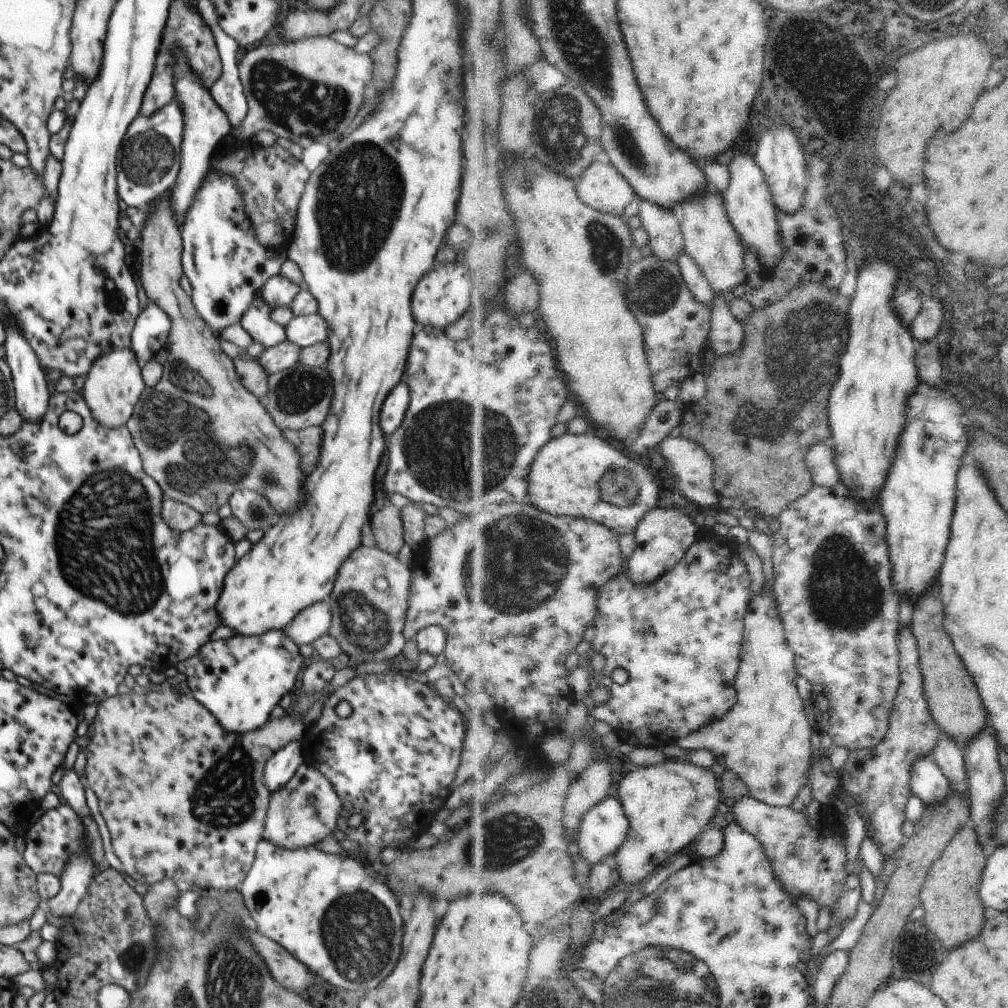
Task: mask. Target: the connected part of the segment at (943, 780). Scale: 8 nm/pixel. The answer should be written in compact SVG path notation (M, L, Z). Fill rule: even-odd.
M933 755L916 760L912 786L924 808L944 802L946 796L951 793L947 776L944 776L943 769L936 764Z

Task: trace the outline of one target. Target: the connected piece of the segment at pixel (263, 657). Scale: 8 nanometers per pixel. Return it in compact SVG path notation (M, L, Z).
M273 629L264 635L246 637L236 634L228 640L209 641L196 655L178 662L176 669L186 676L194 699L200 702L227 732L246 733L267 725L282 696L296 693L295 685L305 663L306 659L300 654L299 646L287 635L282 634L282 631Z

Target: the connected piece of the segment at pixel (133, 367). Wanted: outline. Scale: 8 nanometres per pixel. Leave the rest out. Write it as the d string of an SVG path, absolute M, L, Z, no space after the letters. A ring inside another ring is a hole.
M115 347L93 361L85 375L83 398L95 420L103 426L117 428L126 425L134 411L136 402L145 393L141 376L141 364L130 347Z

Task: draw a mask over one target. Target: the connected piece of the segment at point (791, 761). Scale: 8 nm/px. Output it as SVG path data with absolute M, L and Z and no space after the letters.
M763 587L761 594L751 599L750 611L746 619L745 641L743 644L743 664L738 675L738 704L724 720L712 722L712 726L704 726L692 736L679 740L682 748L688 750L710 749L722 766L734 770L742 776L750 789L749 795L762 802L780 807L791 807L804 786L810 782L813 772L813 736L817 728L812 727L806 702L800 696L798 680L800 680L799 665L796 662L796 652L786 636L786 624L777 601L777 595L768 592Z

